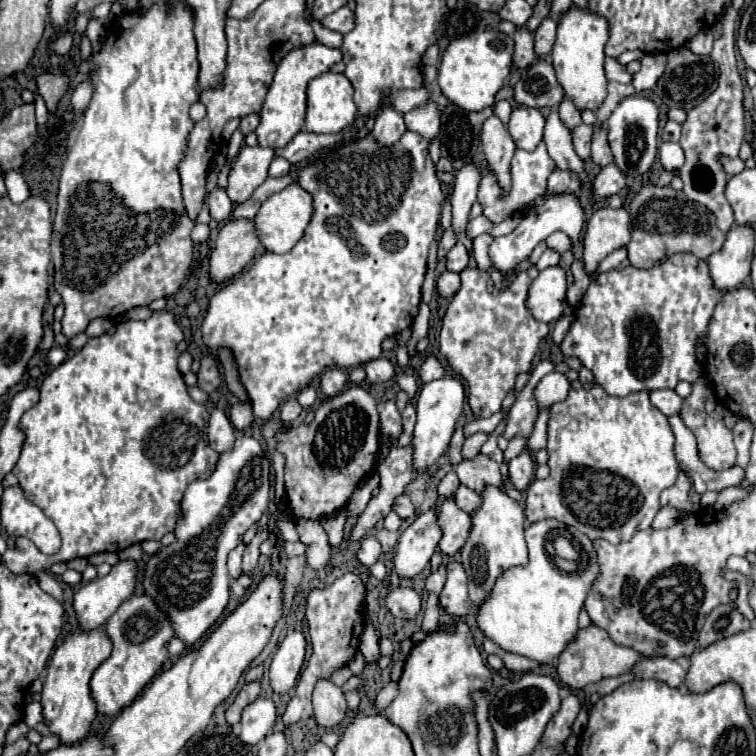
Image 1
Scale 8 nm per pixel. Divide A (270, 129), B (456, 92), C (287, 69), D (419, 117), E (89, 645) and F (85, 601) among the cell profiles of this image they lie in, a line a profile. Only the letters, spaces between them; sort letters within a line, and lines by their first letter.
A C
B
D
E
F

